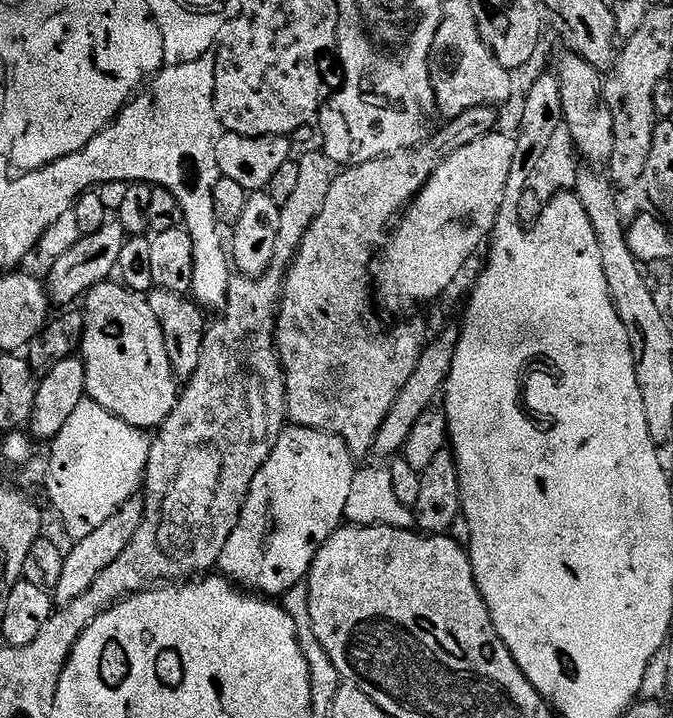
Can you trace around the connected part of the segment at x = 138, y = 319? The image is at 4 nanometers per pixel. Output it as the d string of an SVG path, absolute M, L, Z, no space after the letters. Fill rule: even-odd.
M105 282L91 288L83 304L85 330L82 359L86 370L87 399L98 402L98 406L122 418L122 422L130 422L130 426L145 430L159 429L176 405L178 381L166 354L162 326L158 318L154 318L154 310L150 310L148 296L131 292L120 282Z

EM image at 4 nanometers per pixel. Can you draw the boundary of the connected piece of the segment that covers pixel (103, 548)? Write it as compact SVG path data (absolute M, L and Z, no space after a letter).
M135 496L130 502L124 503L122 510L114 514L109 521L98 526L93 534L87 535L82 540L75 541L65 553L62 575L58 586L53 591L53 599L59 607L64 607L72 601L76 601L82 594L88 592L90 586L97 581L98 575L106 570L107 566L115 561L129 546L134 538L134 533L141 525L144 513L144 502L141 497Z

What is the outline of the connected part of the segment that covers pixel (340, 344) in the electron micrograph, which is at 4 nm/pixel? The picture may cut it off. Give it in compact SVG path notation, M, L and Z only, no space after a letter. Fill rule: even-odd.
M491 105L472 107L451 117L446 126L440 130L438 128L419 147L404 148L392 155L372 159L370 163L351 165L333 179L330 194L326 194L326 206L322 206L322 214L318 214L304 236L300 250L284 277L284 291L276 317L276 350L280 353L280 364L284 368L288 420L295 427L313 428L342 437L356 458L368 456L373 451L379 427L418 365L419 356L430 340L430 333L420 320L396 324L389 332L384 329L383 322L372 309L374 288L368 285L372 259L375 256L377 259L378 253L385 247L388 224L393 223L412 203L438 166L452 153L491 135L497 129L496 112L497 109ZM368 171L372 171L372 176L364 176L364 172Z

